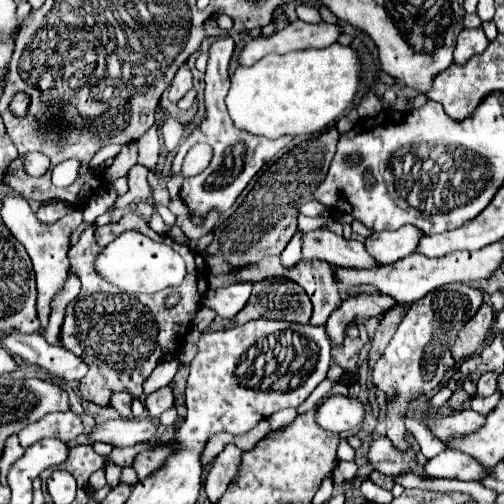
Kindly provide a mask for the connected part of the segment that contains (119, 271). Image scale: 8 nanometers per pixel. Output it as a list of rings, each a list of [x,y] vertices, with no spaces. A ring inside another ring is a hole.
[[[124,231],[118,239],[108,243],[94,259],[94,271],[108,283],[130,297],[156,293],[168,287],[178,287],[186,275],[184,259],[168,245],[152,241],[140,231]]]

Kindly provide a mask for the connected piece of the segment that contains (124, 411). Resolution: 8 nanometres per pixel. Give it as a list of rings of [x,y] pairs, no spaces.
[[[116,393],[116,395],[112,395],[110,405],[112,405],[122,417],[132,417],[130,401],[132,401],[132,395],[128,395],[128,393]]]

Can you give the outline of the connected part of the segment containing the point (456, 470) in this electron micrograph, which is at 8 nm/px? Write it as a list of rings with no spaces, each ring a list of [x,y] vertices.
[[[444,449],[440,455],[426,461],[426,473],[436,479],[480,481],[484,475],[488,475],[488,467],[484,467],[484,463],[476,463],[476,459],[464,455],[462,451]]]

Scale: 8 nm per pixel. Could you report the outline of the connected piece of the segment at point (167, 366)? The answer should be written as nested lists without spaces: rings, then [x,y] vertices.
[[[164,357],[156,365],[156,369],[150,373],[150,379],[144,383],[144,393],[148,395],[148,393],[152,393],[152,391],[156,391],[156,389],[160,389],[164,385],[168,385],[174,379],[176,371],[178,371],[178,361],[176,359],[168,361],[168,357]]]

